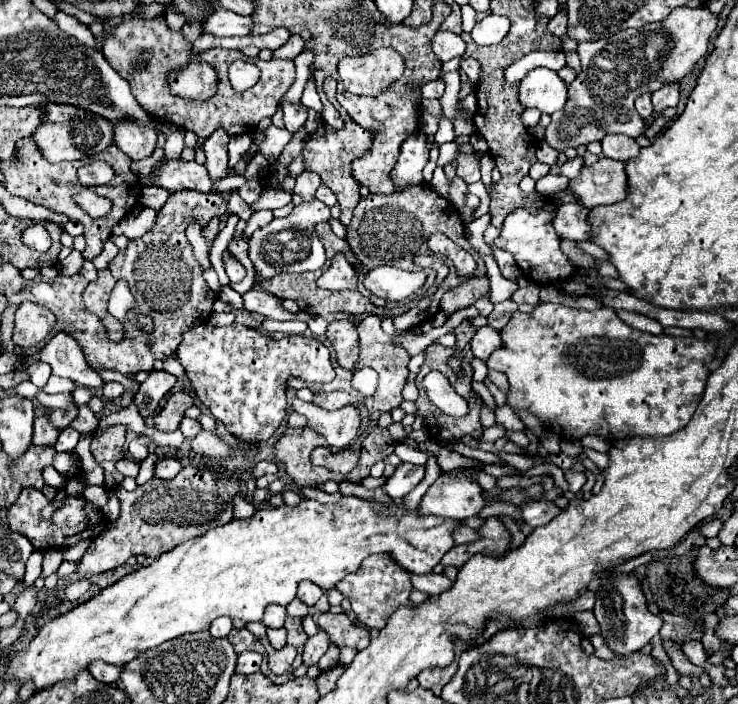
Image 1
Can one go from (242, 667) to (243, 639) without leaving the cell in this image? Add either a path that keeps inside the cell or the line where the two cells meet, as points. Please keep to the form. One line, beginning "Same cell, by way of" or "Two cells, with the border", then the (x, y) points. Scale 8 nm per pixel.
Two cells, with the border (237, 654), (243, 653), (247, 650), (254, 650), (263, 654)

